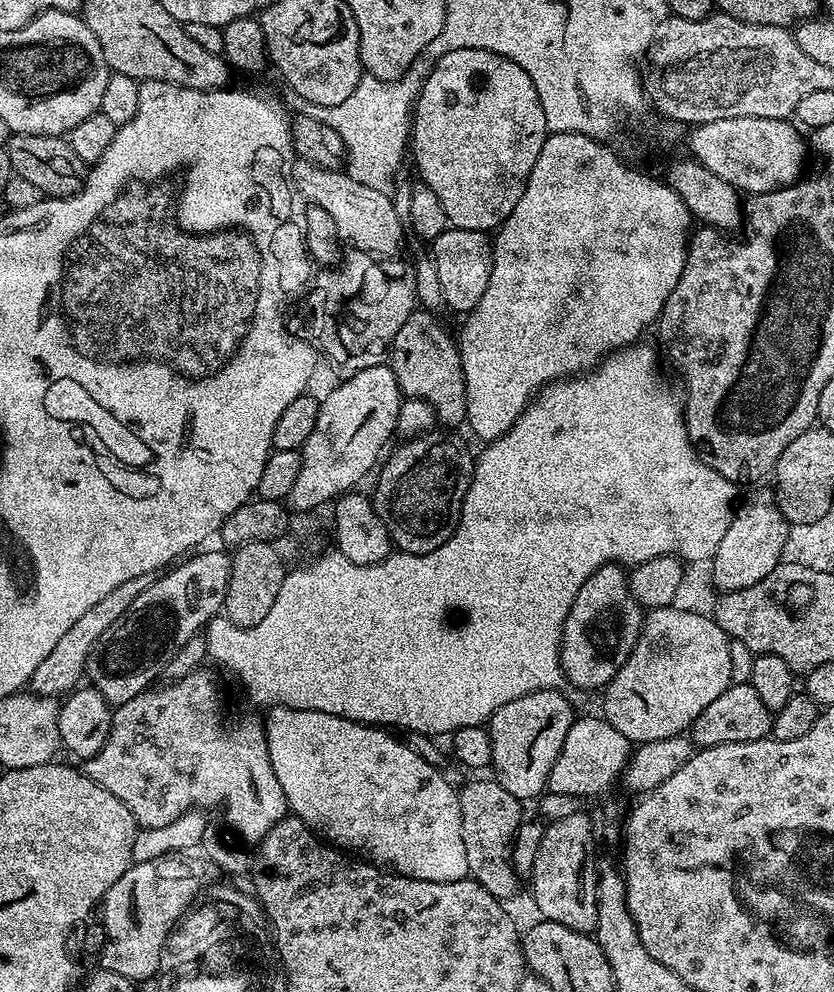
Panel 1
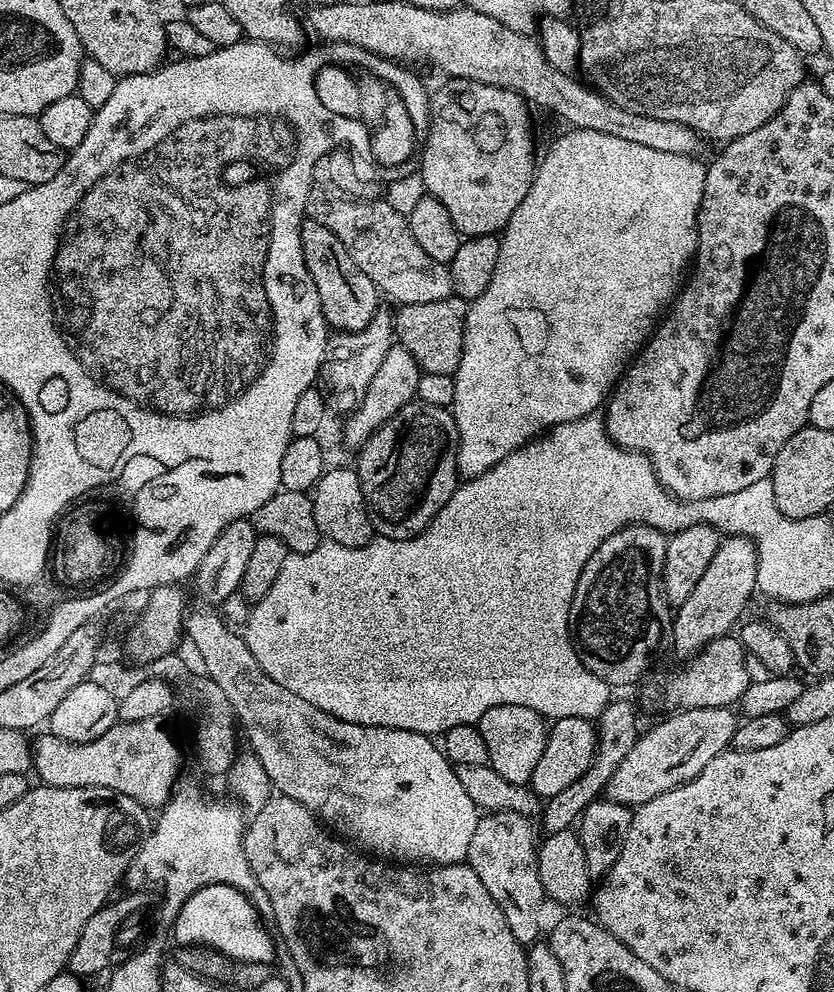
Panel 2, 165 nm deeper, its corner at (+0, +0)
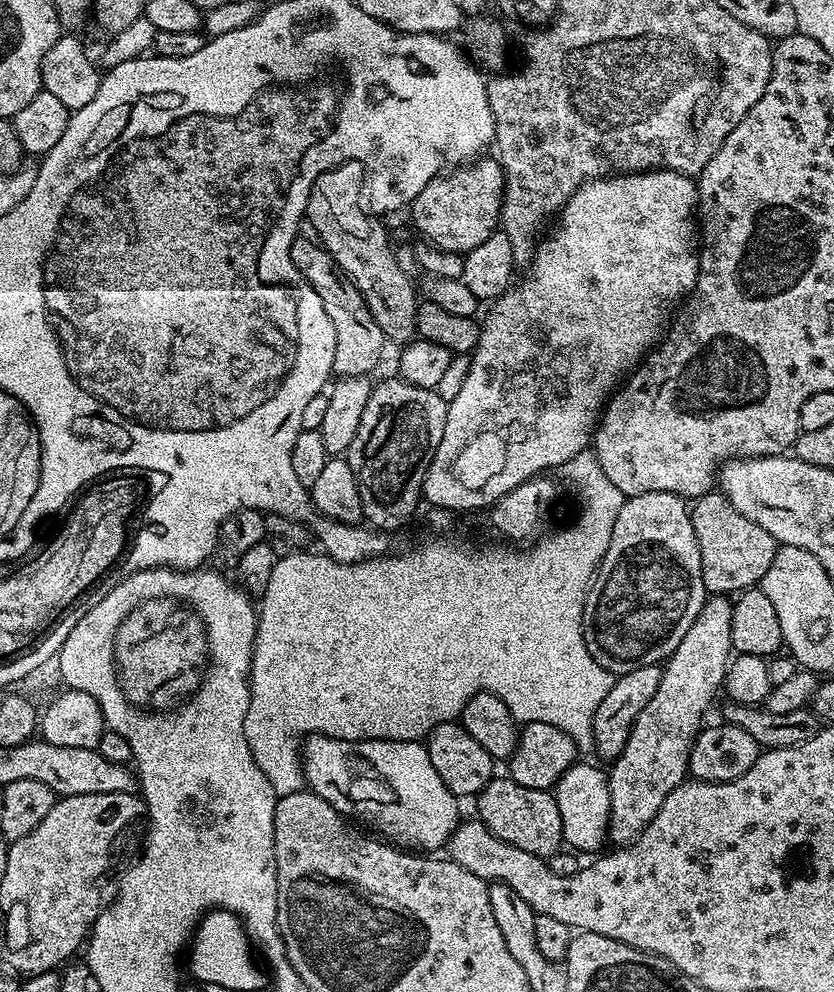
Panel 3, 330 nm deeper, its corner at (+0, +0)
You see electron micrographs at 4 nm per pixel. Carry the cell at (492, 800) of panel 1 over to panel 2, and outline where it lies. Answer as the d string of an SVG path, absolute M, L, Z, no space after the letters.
M489 812L481 815L478 826L474 826L474 838L470 838L470 850L468 851L467 864L478 874L482 886L486 886L486 891L490 893L490 898L498 902L498 910L506 914L506 922L510 930L514 930L514 938L525 946L537 943L540 932L540 911L546 905L544 887L540 877L540 867L536 861L538 855L538 836L532 829L533 821L529 817L514 812Z

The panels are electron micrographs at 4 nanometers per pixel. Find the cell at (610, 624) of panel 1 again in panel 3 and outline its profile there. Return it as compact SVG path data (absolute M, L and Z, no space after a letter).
M647 492L629 496L618 510L618 518L614 522L610 534L610 546L604 557L600 559L600 565L596 567L596 575L591 577L588 585L588 597L584 603L584 641L594 662L598 662L598 666L602 666L613 674L623 674L630 670L638 670L642 666L660 664L667 661L678 646L678 642L682 642L682 638L686 638L686 630L690 630L690 626L694 626L694 618L698 618L704 601L708 599L709 595L709 590L702 578L702 558L698 550L698 540L694 538L689 501L683 496L669 492Z

